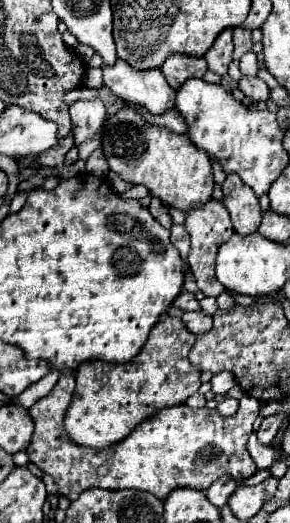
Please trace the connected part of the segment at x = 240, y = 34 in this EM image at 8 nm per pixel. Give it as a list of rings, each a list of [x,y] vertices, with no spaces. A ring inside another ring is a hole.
[[[236,27],[234,29],[234,59],[240,59],[244,53],[252,49],[252,39],[250,39],[250,29]]]

